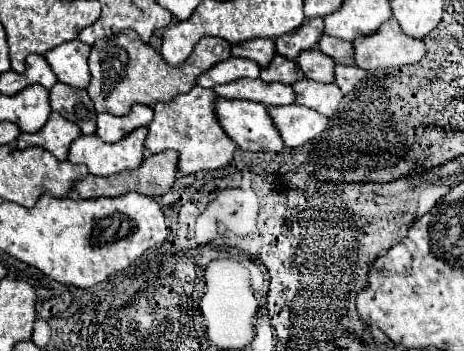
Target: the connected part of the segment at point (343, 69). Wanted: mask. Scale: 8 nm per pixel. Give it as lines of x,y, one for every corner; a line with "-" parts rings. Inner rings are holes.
336,64
336,84
340,86
340,90
344,94
352,92
354,86
366,78
366,70
358,68
358,66
344,66
344,64

